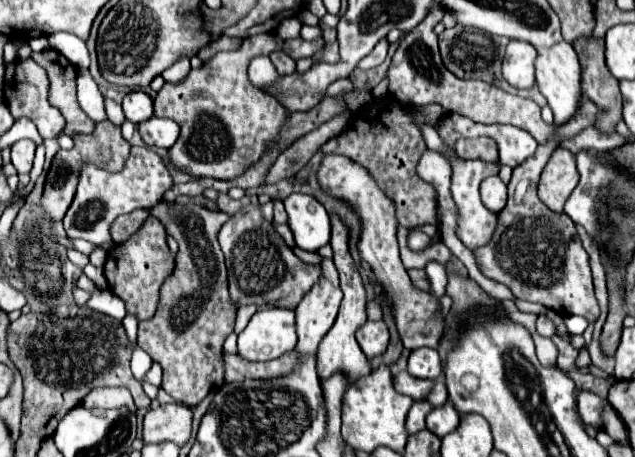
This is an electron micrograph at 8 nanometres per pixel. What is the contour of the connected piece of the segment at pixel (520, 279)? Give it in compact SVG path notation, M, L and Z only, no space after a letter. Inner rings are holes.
M554 140L538 150L520 166L514 168L508 184L508 204L498 214L498 226L488 244L474 250L478 268L484 276L508 286L520 300L538 302L562 316L584 316L590 324L598 320L588 254L580 244L574 222L566 214L554 214L538 198L536 188L540 174L556 150ZM528 220L528 224L524 224Z

